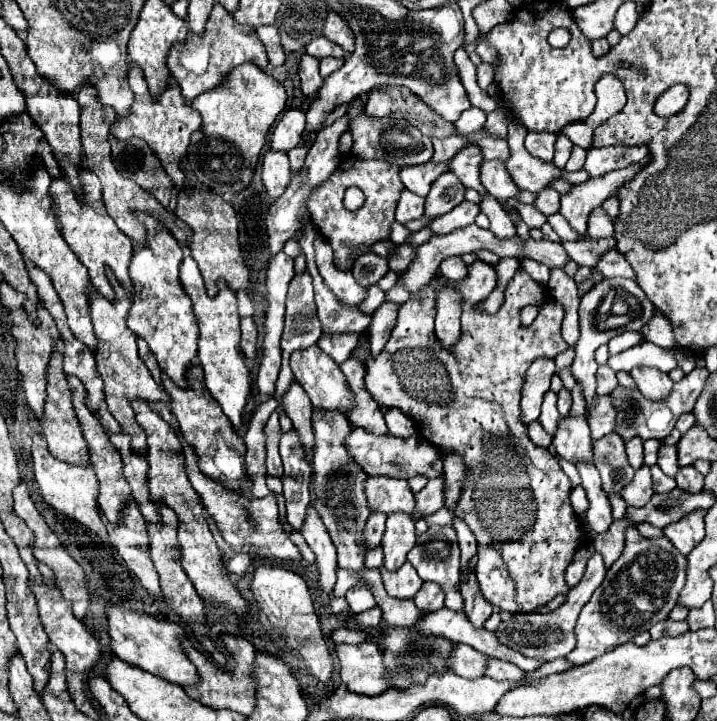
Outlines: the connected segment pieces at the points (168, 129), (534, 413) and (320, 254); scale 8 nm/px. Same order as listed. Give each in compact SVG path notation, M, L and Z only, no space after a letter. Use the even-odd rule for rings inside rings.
M130 66L128 82L130 82L130 88L132 88L133 93L136 94L136 102L130 106L128 118L118 118L116 138L118 138L118 140L142 138L144 142L148 142L148 146L152 146L152 150L156 150L156 156L160 158L160 164L164 166L166 174L174 180L174 186L176 186L178 190L184 190L186 176L184 176L184 172L182 172L182 168L180 168L180 162L186 158L190 136L192 136L192 134L200 128L200 124L202 124L200 114L196 114L196 110L188 106L188 102L186 102L184 96L180 94L178 84L168 86L168 90L166 90L160 98L152 100L148 84L146 84L146 80L144 80L140 68Z
M538 358L532 362L528 374L526 374L526 382L522 388L522 404L520 404L520 420L524 426L532 424L534 420L538 420L540 416L540 404L542 404L542 396L548 392L550 388L550 380L554 376L554 360L544 360Z
M324 236L316 238L314 242L316 248L316 264L320 270L320 276L324 278L326 286L338 296L338 300L342 300L348 306L358 306L366 294L364 288L354 280L350 270L336 270L332 258L332 246L328 246L328 240Z

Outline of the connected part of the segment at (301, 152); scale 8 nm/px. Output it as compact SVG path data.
M306 138L306 140L302 140L302 142L300 142L300 146L298 146L298 148L292 148L292 150L288 152L292 172L296 172L296 170L300 170L300 168L304 166L304 158L306 158L306 152L308 152L308 148L310 148L310 146L312 146L312 140L310 140L310 138Z

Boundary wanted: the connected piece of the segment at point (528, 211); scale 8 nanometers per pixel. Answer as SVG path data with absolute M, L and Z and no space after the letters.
M514 204L520 212L520 218L526 222L526 226L532 230L532 228L540 228L544 222L546 222L546 216L542 212L538 212L534 206L526 206L526 204Z

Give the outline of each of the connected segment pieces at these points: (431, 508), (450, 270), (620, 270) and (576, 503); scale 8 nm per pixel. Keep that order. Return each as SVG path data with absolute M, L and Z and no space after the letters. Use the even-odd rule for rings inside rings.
M440 474L428 480L428 484L416 494L414 518L418 518L420 514L432 514L444 506L444 482L446 482L446 476Z
M456 256L446 258L446 260L440 264L440 274L444 274L444 276L450 278L450 280L460 280L460 278L464 278L464 274L466 274L466 264L464 264L460 258L456 258Z
M608 250L604 252L596 266L594 266L604 278L612 278L612 276L622 276L622 278L628 278L628 280L636 280L636 274L634 270L630 268L630 264L616 252L616 250Z
M576 486L576 488L572 490L570 500L572 500L572 508L574 508L574 512L576 512L578 516L588 508L588 498L586 498L586 494L584 494L584 488L582 488L582 486Z

